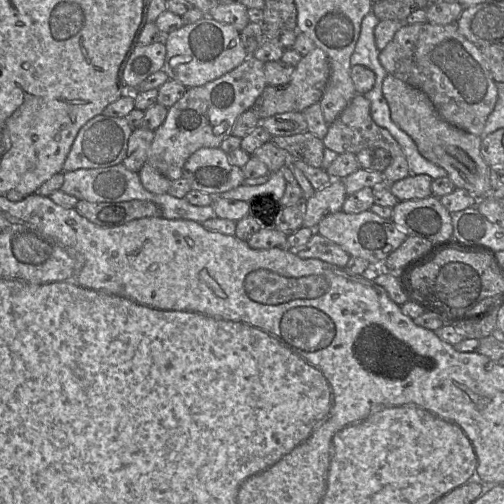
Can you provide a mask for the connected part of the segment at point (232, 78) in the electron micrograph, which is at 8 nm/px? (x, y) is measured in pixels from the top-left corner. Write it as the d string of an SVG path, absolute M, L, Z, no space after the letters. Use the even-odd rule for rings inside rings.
M248 56L239 66L223 76L205 85L188 88L185 94L168 108L164 122L154 131L147 162L170 181L181 178L185 162L195 151L201 148L218 148L227 136L232 135L232 128L237 118L251 109L266 85L264 63L254 56Z

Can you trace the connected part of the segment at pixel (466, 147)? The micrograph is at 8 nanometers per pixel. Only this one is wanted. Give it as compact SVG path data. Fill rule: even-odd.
M390 74L383 80L382 94L388 104L392 121L411 137L425 159L446 171L455 188L466 190L477 201L489 197L491 168L481 155L480 136L465 132L444 121L423 91Z

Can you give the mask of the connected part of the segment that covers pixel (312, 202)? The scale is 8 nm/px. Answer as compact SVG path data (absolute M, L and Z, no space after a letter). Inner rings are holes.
M333 179L327 186L315 191L303 204L303 226L315 229L325 216L342 210L346 197L342 179Z

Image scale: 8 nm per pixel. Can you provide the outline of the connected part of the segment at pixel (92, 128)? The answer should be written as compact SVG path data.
M103 114L93 117L79 130L64 162L62 172L121 164L127 153L128 140L132 130L125 118L108 117Z

